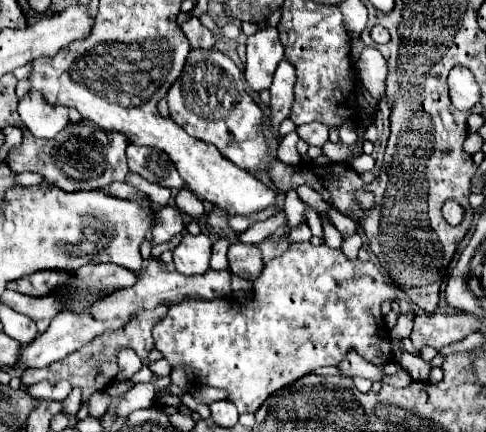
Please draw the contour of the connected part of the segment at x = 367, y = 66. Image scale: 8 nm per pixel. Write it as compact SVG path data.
M365 48L359 58L359 70L365 88L373 94L375 100L381 100L383 84L387 76L387 60L383 58L383 54L375 48Z

